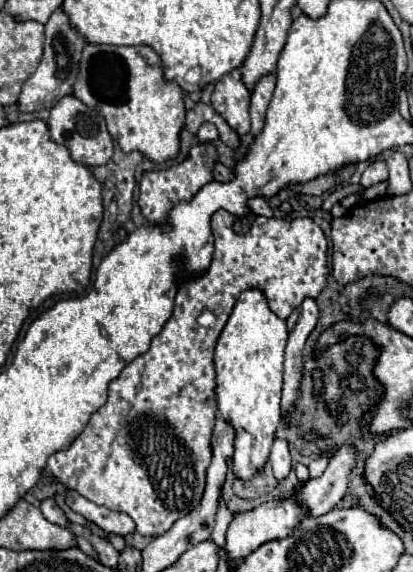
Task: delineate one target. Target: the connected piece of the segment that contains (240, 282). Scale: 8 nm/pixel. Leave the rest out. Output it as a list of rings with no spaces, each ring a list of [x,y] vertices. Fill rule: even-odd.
[[[217,211],[211,219],[211,227],[215,235],[211,267],[203,275],[189,279],[179,287],[175,311],[163,331],[151,341],[149,351],[133,359],[121,375],[111,381],[107,403],[91,415],[89,423],[67,451],[59,451],[49,457],[42,471],[45,485],[61,483],[101,507],[131,515],[137,523],[137,533],[141,535],[163,535],[177,519],[185,517],[201,501],[205,489],[205,469],[211,461],[211,431],[217,413],[213,347],[217,345],[239,293],[245,289],[261,289],[271,311],[281,319],[287,319],[305,297],[319,295],[329,273],[327,239],[313,219],[305,217],[283,221],[275,217],[257,217],[247,235],[235,235],[233,217],[225,211]],[[215,305],[223,307],[223,313],[217,317],[217,325],[211,329],[201,327],[197,323],[199,313]]]

